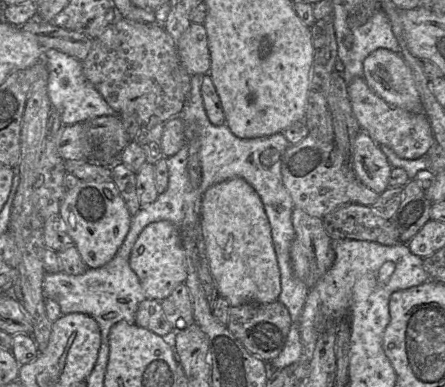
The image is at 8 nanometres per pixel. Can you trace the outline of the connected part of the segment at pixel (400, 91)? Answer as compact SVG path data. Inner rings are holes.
M378 48L363 62L366 83L388 104L410 112L424 112L409 65L401 54Z

